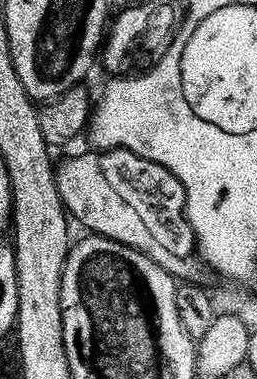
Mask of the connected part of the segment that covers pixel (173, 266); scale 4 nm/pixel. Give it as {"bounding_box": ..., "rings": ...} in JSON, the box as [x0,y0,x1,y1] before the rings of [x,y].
{"bounding_box":[54,149,203,283],"rings":[[[91,149],[88,152],[69,157],[61,163],[59,161],[54,168],[56,189],[59,191],[60,199],[64,204],[68,216],[76,224],[77,222],[81,223],[87,228],[85,230],[96,236],[115,239],[117,242],[121,242],[147,255],[175,279],[189,283],[198,282],[201,279],[201,269],[203,270],[202,262],[194,256],[187,258],[178,257],[163,248],[155,240],[154,236],[152,236],[152,232],[145,229],[144,222],[142,222],[133,207],[129,203],[125,203],[123,198],[117,195],[116,191],[112,190],[106,178],[104,178],[104,175],[107,175],[107,173],[104,173],[105,171],[129,171],[129,169],[133,173],[137,173],[137,175],[151,175],[151,185],[159,185],[159,189],[161,189],[159,195],[165,197],[165,195],[171,193],[173,187],[179,189],[177,187],[178,183],[169,181],[169,177],[167,177],[170,170],[166,168],[161,171],[161,164],[149,167],[147,163],[135,161],[133,159],[134,153],[129,149]]]}

